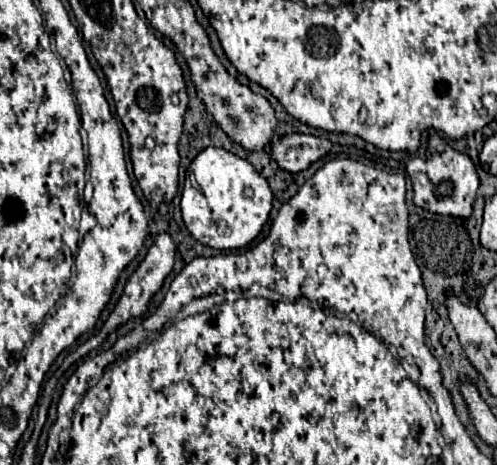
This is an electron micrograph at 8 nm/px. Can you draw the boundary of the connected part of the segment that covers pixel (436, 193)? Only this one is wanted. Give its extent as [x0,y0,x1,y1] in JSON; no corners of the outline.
[406,136,478,218]

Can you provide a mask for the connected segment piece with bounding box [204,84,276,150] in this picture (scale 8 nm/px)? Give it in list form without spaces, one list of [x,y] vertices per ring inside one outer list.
[[[238,86],[238,102],[204,102],[204,106],[210,110],[220,128],[246,150],[262,150],[270,144],[270,138],[276,130],[274,110],[264,96],[254,94],[248,86]]]

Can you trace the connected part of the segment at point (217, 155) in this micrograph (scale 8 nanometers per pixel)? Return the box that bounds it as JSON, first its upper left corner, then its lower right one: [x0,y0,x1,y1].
[182,146,272,250]

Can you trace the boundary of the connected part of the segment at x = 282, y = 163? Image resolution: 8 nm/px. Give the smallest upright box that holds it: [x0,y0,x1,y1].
[270,134,332,172]

